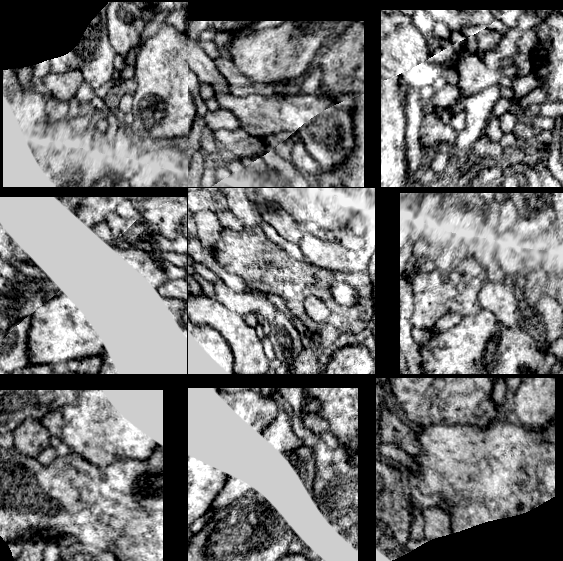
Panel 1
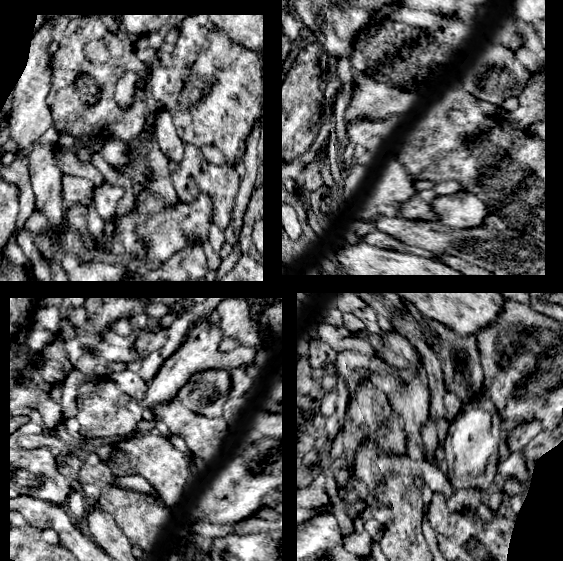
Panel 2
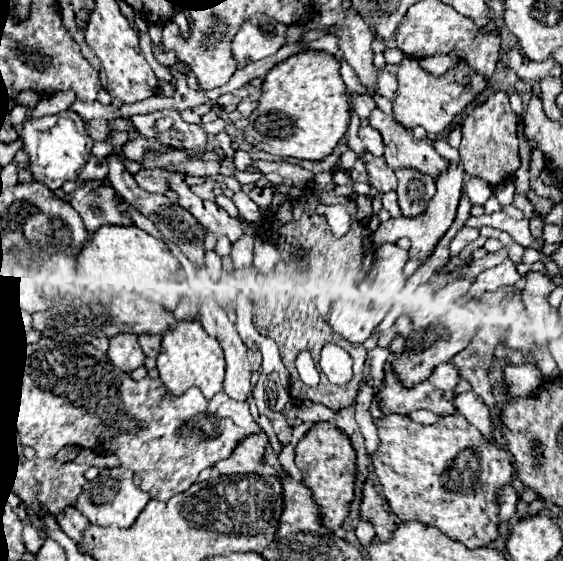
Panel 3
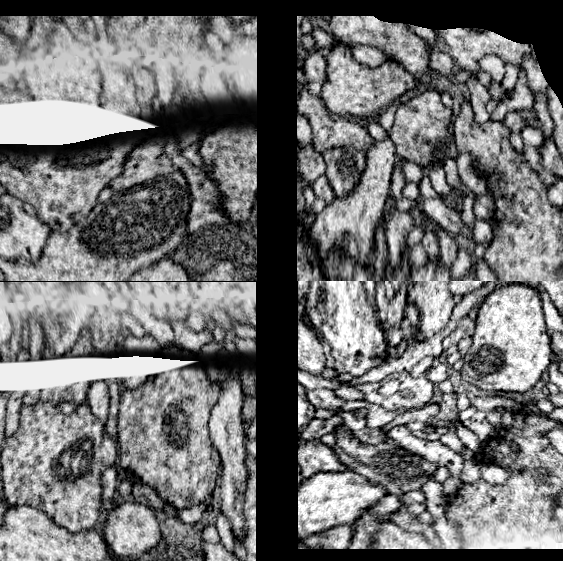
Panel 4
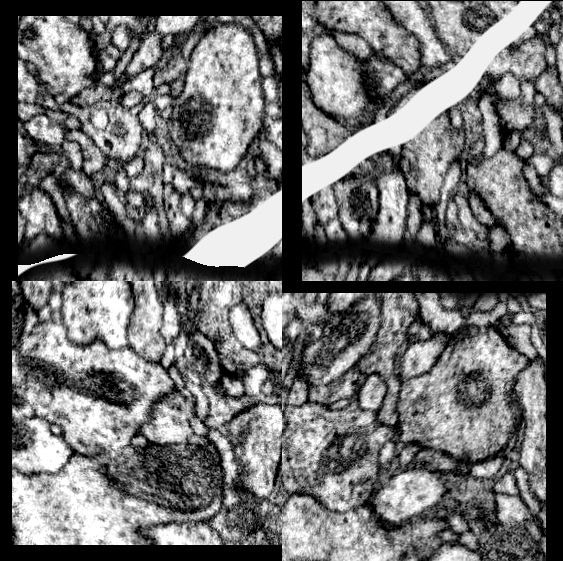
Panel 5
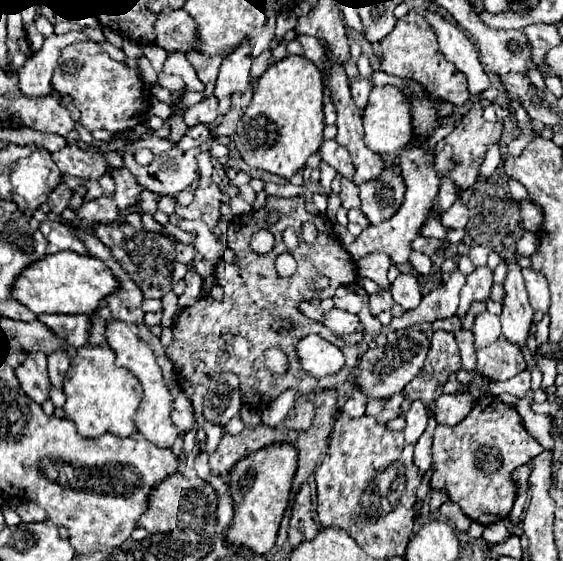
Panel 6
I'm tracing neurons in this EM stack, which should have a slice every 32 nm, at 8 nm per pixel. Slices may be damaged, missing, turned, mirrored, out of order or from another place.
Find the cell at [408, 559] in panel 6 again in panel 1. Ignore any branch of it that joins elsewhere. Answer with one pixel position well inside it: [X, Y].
[538, 400]

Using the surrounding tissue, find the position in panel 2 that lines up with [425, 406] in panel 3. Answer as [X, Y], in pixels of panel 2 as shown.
[207, 162]

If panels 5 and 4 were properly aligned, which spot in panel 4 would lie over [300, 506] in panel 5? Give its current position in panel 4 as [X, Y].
[21, 517]

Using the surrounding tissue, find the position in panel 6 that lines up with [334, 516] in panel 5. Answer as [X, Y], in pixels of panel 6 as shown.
[374, 560]

